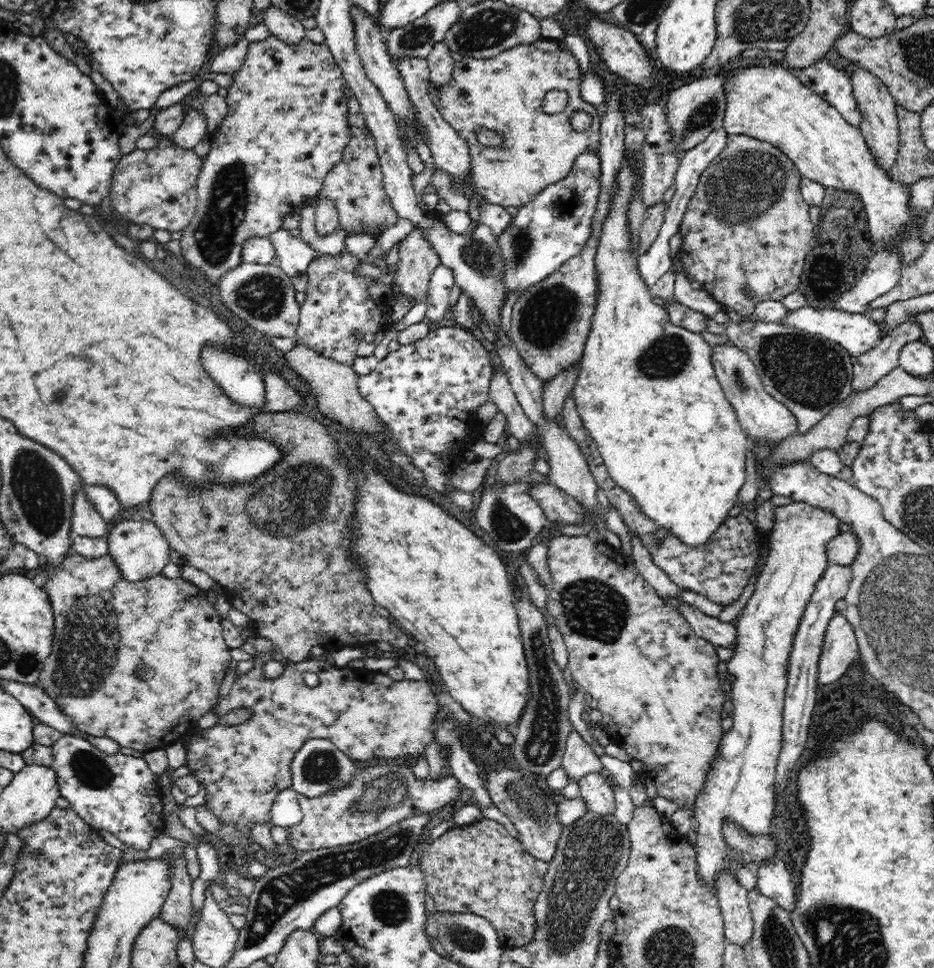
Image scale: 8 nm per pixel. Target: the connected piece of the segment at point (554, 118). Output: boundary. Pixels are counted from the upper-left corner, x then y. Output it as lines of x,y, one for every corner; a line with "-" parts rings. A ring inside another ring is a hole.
538,39
532,44
521,44
489,59
462,57
455,62
452,80
443,87
429,85
432,103
442,118
458,131
458,134
469,144
473,172
471,180
475,188
492,204
517,206
520,208
530,202
532,196
542,192
547,186
556,184
566,178
573,167
577,156
582,153
596,153
600,148
601,108
584,101
581,97
582,73
578,60
566,47
562,39
-
550,90
566,92
568,104
561,113
546,113
542,109
544,97
-
574,110
585,110
592,115
591,127
584,132
572,129
570,114
-
484,126
493,128
505,136
501,149
488,148
478,142
476,128

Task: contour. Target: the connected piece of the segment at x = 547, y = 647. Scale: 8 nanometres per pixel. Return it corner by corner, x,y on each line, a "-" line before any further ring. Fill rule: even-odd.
526,587
522,588
523,593
517,598
515,607
519,618
522,642
524,643
526,665
528,665
528,702
526,702
522,714
520,714
518,722
512,728
514,742
511,745
511,753
522,771
526,774
536,776
550,774
552,770
561,767
562,758
567,747
567,738
574,730
568,712
571,686
564,679
561,671
562,668
554,660
548,631
546,630
547,619
542,617
542,613
528,601
528,597
525,596
526,589

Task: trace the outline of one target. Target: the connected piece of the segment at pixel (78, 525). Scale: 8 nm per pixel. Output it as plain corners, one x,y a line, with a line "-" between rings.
82,490
77,492
71,518
71,532
88,538
106,537
109,521
94,510

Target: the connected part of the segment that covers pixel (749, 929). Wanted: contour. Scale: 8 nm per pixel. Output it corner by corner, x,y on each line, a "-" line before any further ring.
722,873
717,878
717,899
724,922
727,942
745,946
751,941
754,929
748,891
732,875

